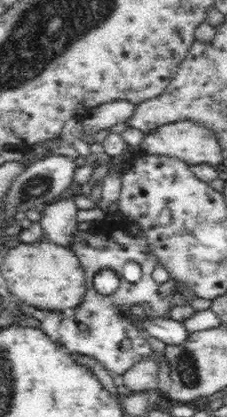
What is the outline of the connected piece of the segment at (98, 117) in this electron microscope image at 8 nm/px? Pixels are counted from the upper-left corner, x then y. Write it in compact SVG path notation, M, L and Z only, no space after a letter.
M117 100L104 103L91 110L91 115L83 120L83 127L100 132L119 123L128 123L129 119L133 119L135 109L137 106L128 101Z

